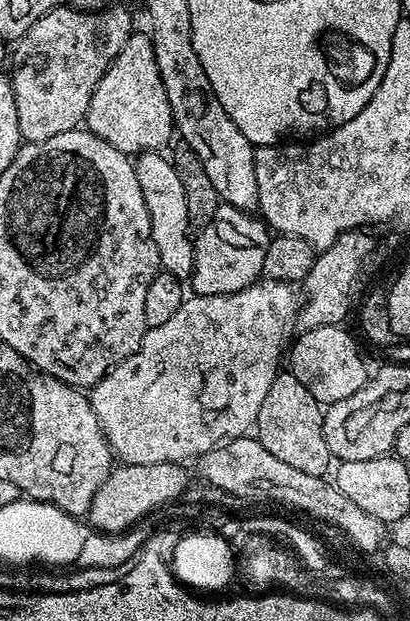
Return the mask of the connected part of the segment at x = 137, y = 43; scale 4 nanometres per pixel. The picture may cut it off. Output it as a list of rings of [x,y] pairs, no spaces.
[[[132,32],[129,40],[125,40],[125,48],[117,52],[113,64],[109,64],[93,92],[85,126],[128,156],[162,151],[171,134],[173,138],[177,127],[169,108],[169,96],[165,96],[161,72],[157,72],[150,33]]]

